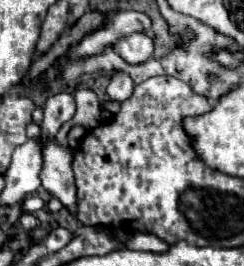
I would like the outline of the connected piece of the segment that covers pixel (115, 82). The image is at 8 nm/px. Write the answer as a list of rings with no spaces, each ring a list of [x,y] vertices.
[[[115,72],[107,86],[107,94],[115,102],[123,102],[133,94],[133,80],[125,72]]]

